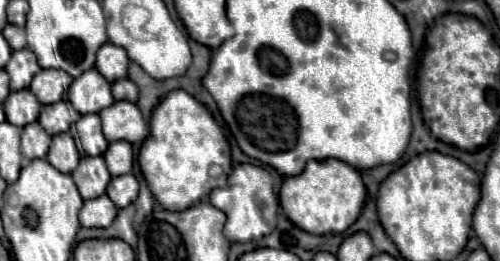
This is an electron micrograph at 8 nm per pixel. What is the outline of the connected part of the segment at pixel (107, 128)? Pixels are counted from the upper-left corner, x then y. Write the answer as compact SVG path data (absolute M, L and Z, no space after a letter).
M116 101L112 107L100 111L100 119L108 141L128 141L132 145L140 145L148 137L148 123L136 103Z

